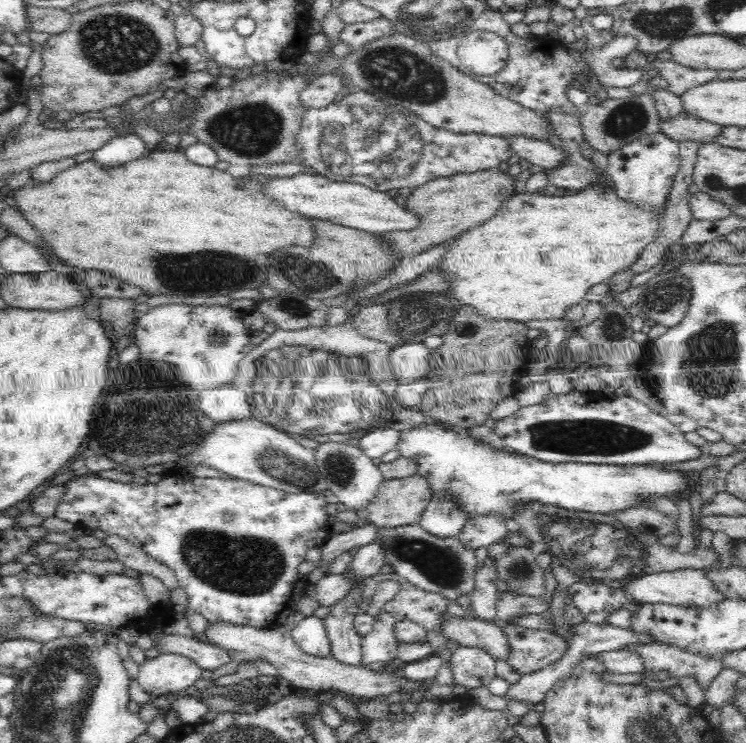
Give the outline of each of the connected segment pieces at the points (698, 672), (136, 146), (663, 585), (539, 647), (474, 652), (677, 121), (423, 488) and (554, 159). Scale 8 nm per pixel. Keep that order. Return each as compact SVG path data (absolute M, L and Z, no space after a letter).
M659 642L628 646L625 649L639 654L645 670L656 673L659 670L668 670L671 677L678 679L682 676L693 676L700 687L705 690L705 694L708 692L710 682L724 668L720 659L696 656L680 648Z
M130 133L124 137L115 137L105 146L94 152L92 161L96 165L120 166L130 160L141 158L149 151L150 147L139 138L136 133Z
M683 569L673 572L658 572L650 575L635 573L633 581L623 586L626 595L634 599L637 605L642 604L670 604L686 608L706 608L718 602L724 602L722 593L714 589L710 578L706 578L704 569Z
M502 623L508 642L505 660L520 674L530 674L555 663L570 646L570 638L564 640L546 630L528 630L510 623Z
M460 646L449 662L453 682L467 689L488 686L495 677L495 658L480 648Z
M678 114L676 118L660 119L659 132L673 139L676 143L696 140L701 145L716 143L716 138L724 128L692 117L690 114Z
M414 474L408 478L383 480L365 515L376 527L394 528L418 523L432 493L426 479Z
M510 135L500 138L508 143L512 155L516 154L518 158L526 160L532 165L540 166L546 171L554 170L566 158L562 151L554 149L554 146L543 140Z

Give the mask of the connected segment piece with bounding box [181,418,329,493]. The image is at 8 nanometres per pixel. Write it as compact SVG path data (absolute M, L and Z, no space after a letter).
M252 418L218 423L192 454L187 454L181 462L208 466L225 472L234 479L281 490L286 493L325 492L328 488L323 474L318 470L314 451L302 446L290 434L266 426Z

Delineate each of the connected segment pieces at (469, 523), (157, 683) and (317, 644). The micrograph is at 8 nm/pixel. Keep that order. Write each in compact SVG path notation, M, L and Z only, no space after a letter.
M484 514L468 519L457 535L458 540L472 550L489 547L507 535L506 521L507 518L497 514Z
M160 654L138 665L136 681L152 697L184 692L206 675L194 661L179 654Z
M308 616L293 627L291 636L298 648L310 656L332 658L330 640L323 620Z

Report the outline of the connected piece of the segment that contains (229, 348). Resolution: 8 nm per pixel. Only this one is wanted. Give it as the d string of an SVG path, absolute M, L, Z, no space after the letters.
M173 303L152 307L136 323L134 342L140 352L138 359L174 364L178 368L182 382L190 390L203 391L230 383L237 376L238 362L241 362L253 349L249 341L250 330L242 323L245 313L232 310L225 304L189 306L184 303Z

